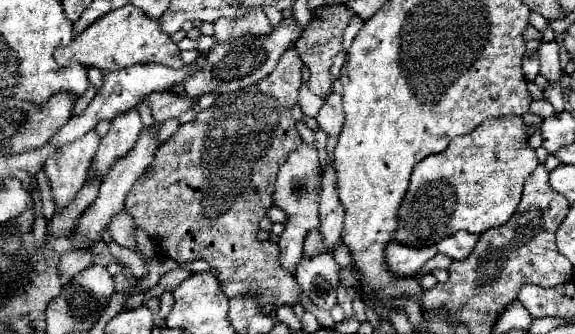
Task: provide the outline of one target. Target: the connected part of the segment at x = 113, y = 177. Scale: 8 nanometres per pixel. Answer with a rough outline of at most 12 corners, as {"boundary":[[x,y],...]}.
{"boundary":[[154,126],[112,164],[78,220],[78,234],[100,242],[108,220],[158,150]]}

